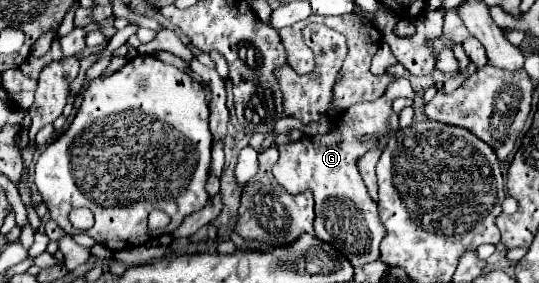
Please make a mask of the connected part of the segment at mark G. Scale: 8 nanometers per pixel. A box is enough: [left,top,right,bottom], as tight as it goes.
[272,79,414,267]

